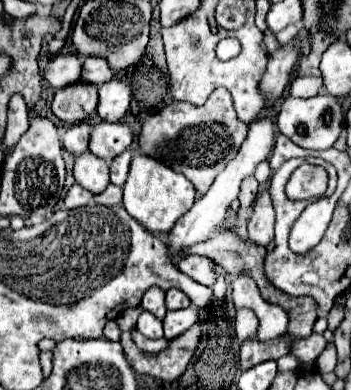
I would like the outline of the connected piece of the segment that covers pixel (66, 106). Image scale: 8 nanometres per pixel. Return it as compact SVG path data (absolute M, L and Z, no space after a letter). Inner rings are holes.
M78 82L56 90L52 100L52 112L60 120L76 124L90 118L96 110L96 104L98 104L98 86Z

